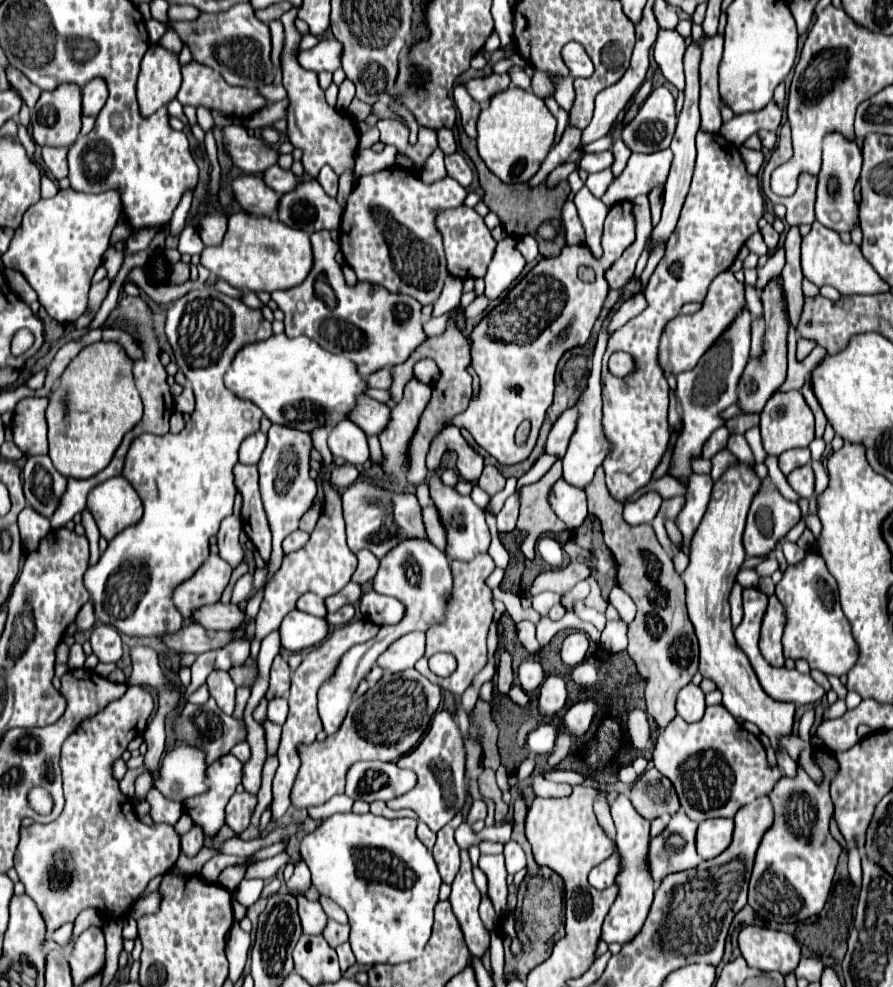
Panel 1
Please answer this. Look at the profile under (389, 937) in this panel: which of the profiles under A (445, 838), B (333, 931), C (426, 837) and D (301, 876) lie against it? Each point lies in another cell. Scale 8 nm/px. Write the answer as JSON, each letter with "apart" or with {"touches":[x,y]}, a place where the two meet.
{"A":{"touches":[436,866]},"B":{"touches":[348,932]},"C":{"touches":[419,838]},"D":{"touches":[308,869]}}

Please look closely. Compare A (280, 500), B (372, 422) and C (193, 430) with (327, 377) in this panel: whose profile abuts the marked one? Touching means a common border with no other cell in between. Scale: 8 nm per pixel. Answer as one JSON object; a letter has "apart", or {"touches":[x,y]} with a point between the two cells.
{"A":{"touches":[291,427]},"B":{"touches":[355,405]},"C":{"touches":[229,367]}}

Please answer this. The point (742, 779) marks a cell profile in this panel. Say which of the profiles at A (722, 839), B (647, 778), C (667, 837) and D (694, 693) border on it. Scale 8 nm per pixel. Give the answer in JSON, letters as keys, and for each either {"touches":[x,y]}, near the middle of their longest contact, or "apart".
{"A":{"touches":[715,817]},"B":{"touches":[671,784]},"C":{"touches":[689,817]},"D":{"touches":[692,722]}}

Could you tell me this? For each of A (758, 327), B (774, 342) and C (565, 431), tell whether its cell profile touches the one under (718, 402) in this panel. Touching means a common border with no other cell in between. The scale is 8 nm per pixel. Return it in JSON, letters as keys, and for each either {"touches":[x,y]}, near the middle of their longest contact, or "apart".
{"A":{"touches":[750,338]},"B":{"touches":[739,380]},"C":"apart"}

